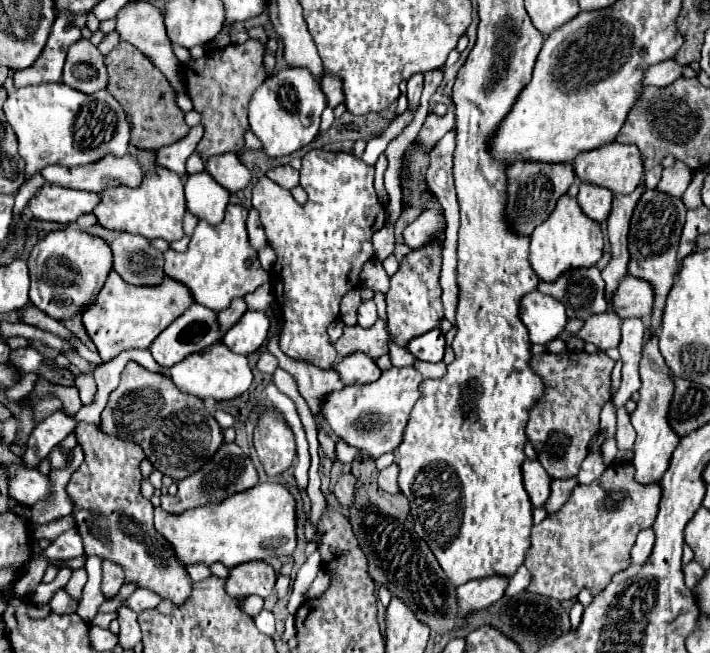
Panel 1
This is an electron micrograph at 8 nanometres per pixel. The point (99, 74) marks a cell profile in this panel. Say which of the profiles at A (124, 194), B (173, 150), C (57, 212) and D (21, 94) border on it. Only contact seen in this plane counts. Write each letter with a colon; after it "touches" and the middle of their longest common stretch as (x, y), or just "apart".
A: apart
B: apart
C: apart
D: touches (81, 91)

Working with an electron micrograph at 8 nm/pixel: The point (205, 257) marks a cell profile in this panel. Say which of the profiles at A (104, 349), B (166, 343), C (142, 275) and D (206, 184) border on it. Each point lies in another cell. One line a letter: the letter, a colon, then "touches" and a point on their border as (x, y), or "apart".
A: touches (182, 285)
B: touches (206, 306)
C: touches (163, 265)
D: touches (215, 224)

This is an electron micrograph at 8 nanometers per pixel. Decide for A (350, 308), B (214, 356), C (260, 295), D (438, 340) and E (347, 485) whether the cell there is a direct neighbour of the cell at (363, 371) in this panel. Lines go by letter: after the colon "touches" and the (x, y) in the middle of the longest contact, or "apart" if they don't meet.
A: apart
B: apart
C: apart
D: apart
E: apart

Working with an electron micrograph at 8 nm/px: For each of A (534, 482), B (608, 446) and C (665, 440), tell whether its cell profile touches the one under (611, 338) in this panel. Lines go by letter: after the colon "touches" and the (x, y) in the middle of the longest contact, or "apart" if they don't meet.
A: apart
B: apart
C: apart

